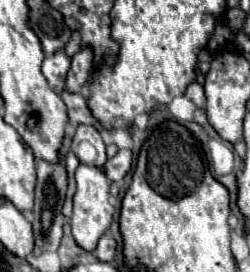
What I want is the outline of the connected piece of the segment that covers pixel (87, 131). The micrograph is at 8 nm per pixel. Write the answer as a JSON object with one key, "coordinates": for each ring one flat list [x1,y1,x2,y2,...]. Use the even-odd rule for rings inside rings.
{"coordinates":[[79,125,79,127,75,129,73,139,71,139,73,151,77,149,79,141,89,141,89,143,95,145,95,149,97,149,97,161,95,161,95,167,103,167,105,161,107,161,107,157,105,157,105,143,103,143,103,139,101,139,99,129,95,129,93,125]]}

